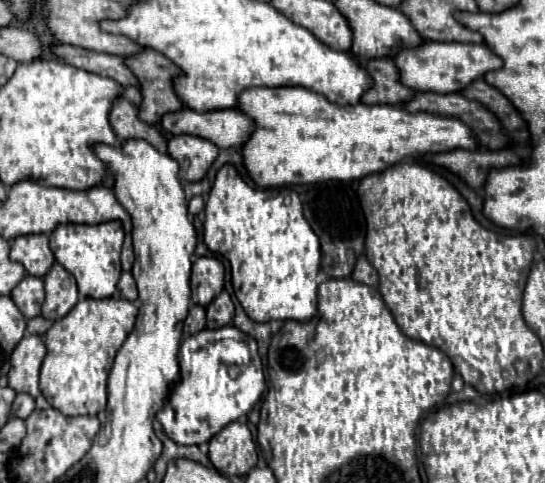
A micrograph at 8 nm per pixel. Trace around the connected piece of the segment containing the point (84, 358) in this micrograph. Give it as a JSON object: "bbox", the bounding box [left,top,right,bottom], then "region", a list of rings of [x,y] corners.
{"bbox":[39,298,137,416],"region":[[[83,298],[45,334],[47,358],[39,388],[47,402],[67,416],[97,416],[107,404],[107,374],[113,358],[135,326],[137,306],[125,298]]]}

